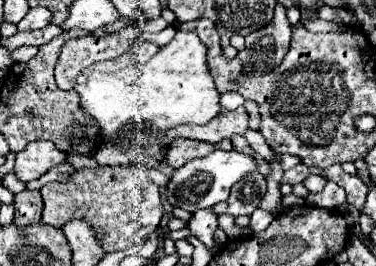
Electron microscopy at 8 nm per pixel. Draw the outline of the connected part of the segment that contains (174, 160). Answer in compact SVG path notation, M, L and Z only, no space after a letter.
M176 138L170 146L168 146L168 154L166 154L166 162L176 170L180 166L184 166L186 162L194 160L194 158L202 158L214 150L230 150L232 144L230 140L220 140L216 144L210 142L202 142L202 140L184 140L184 138Z

